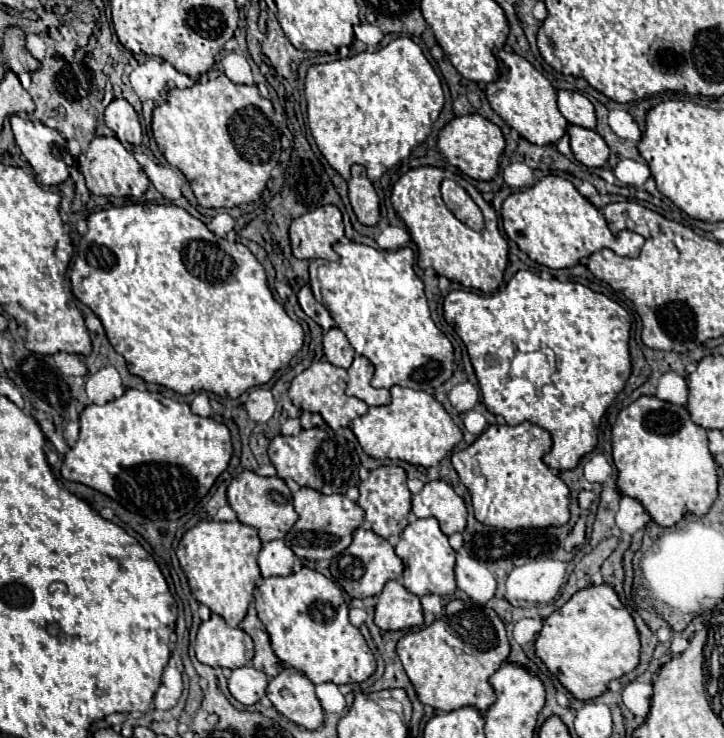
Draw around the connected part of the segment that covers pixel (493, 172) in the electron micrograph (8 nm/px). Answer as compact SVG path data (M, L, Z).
M462 115L450 121L438 135L438 147L446 155L448 163L454 165L460 173L472 177L490 181L498 175L498 159L504 151L504 137L498 125L490 123L488 119L480 115Z

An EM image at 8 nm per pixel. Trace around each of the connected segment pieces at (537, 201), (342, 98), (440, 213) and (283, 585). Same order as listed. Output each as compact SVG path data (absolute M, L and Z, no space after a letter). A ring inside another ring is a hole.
M556 175L542 177L536 185L512 193L502 205L502 223L506 235L520 247L520 251L532 261L552 269L572 267L604 247L620 257L638 257L644 245L644 237L628 229L612 235L604 215L584 199L570 181Z
M398 37L374 53L366 51L324 65L312 65L306 75L304 97L308 103L308 127L330 167L344 179L350 179L350 167L360 163L366 167L372 183L378 181L392 165L406 159L414 147L426 141L444 105L440 77L410 37Z
M416 167L404 173L396 181L396 185L392 187L390 203L394 211L400 215L400 219L406 223L410 237L418 247L418 267L420 269L434 269L438 275L444 275L450 281L458 281L464 287L472 287L482 293L494 293L500 287L504 269L508 263L508 243L498 231L498 221L496 221L496 213L492 205L482 199L476 187L472 187L460 175L454 175L446 169ZM446 177L456 179L462 187L468 189L468 193L472 193L472 201L480 207L484 215L484 223L486 223L480 233L460 223L444 205L440 197L440 183Z
M302 567L300 571L288 577L268 577L260 583L256 595L256 611L260 621L266 625L266 631L272 641L272 649L276 657L290 667L302 671L314 685L334 681L336 685L344 683L362 683L376 671L376 659L366 645L358 627L348 621L348 605L342 599L342 591L326 579L322 573Z

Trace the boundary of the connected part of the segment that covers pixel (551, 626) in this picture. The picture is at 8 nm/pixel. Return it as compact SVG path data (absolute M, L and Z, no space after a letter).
M588 585L574 593L570 601L554 611L542 625L542 631L538 633L538 639L534 643L536 657L542 659L542 663L548 667L550 673L554 673L560 683L578 699L578 701L590 701L600 697L608 683L612 679L620 679L624 673L630 673L638 665L640 657L640 639L634 625L632 615L628 609L618 601L616 591L610 585Z

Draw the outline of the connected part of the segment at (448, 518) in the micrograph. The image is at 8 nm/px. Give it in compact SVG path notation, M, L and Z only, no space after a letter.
M446 481L426 483L424 489L412 497L412 513L422 519L434 517L448 537L466 529L466 505Z

